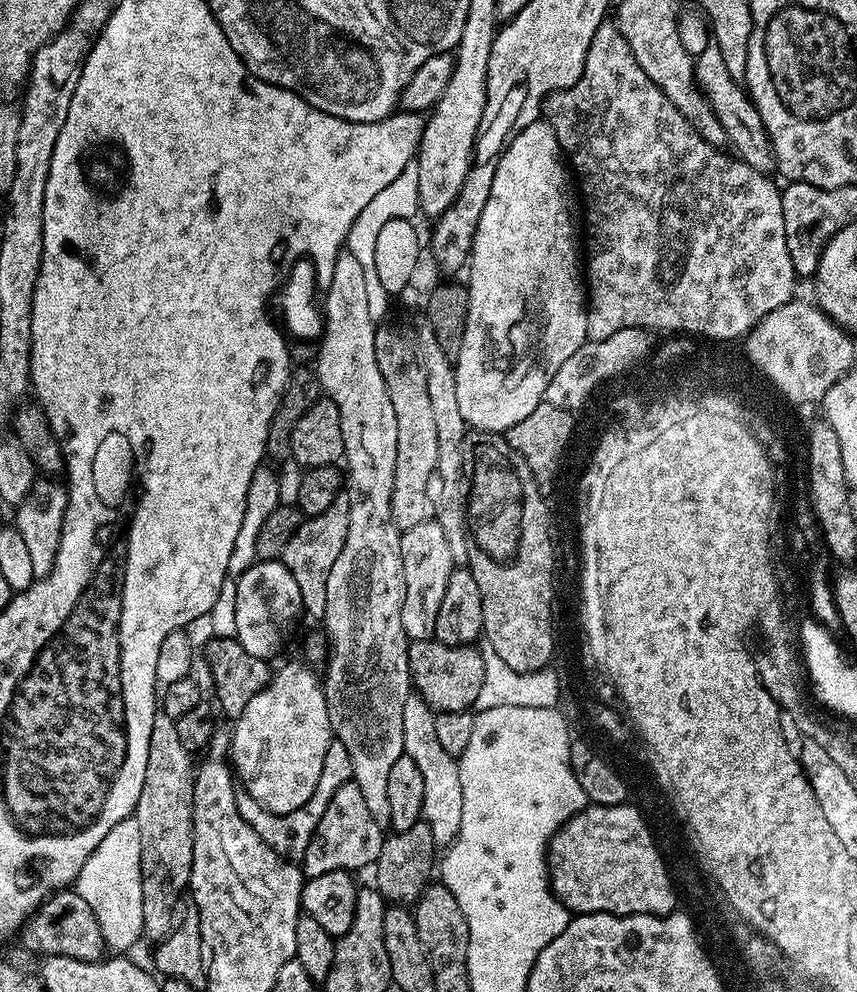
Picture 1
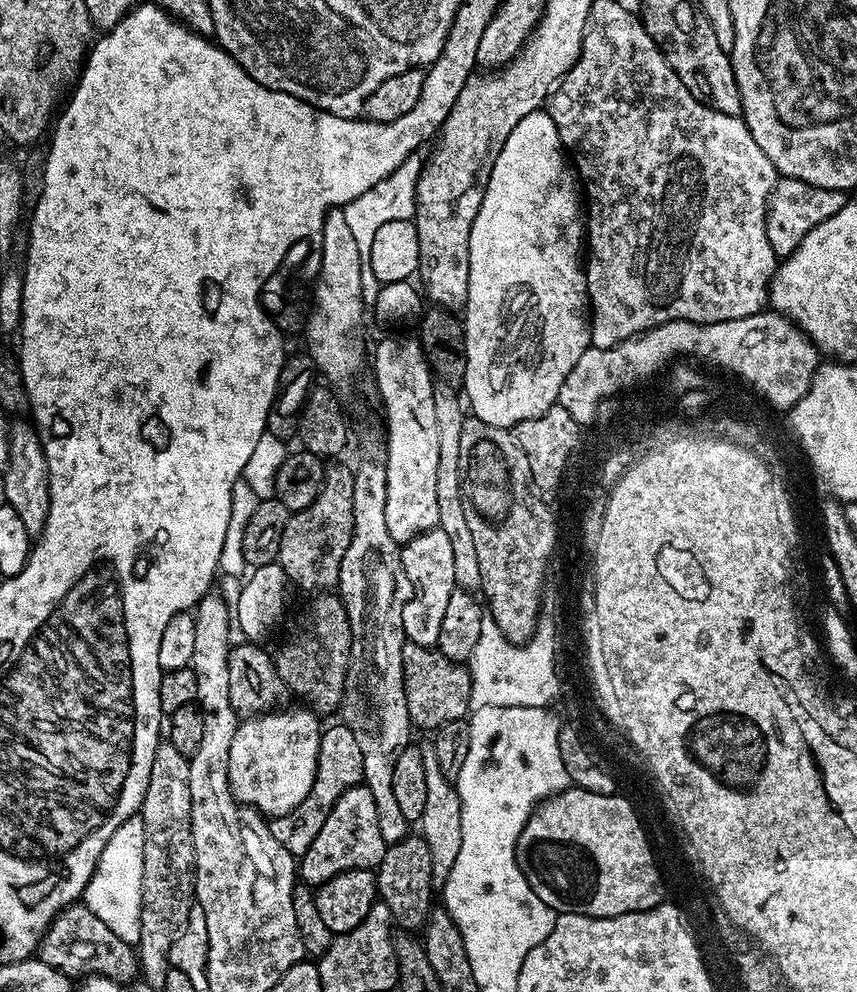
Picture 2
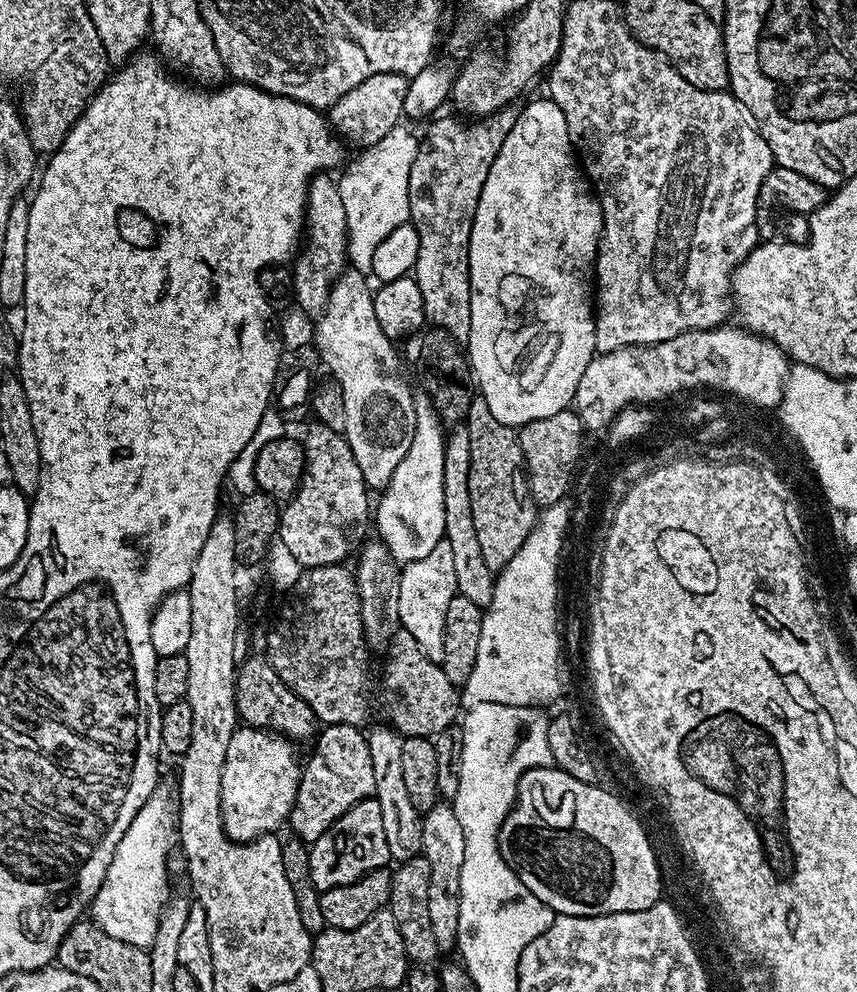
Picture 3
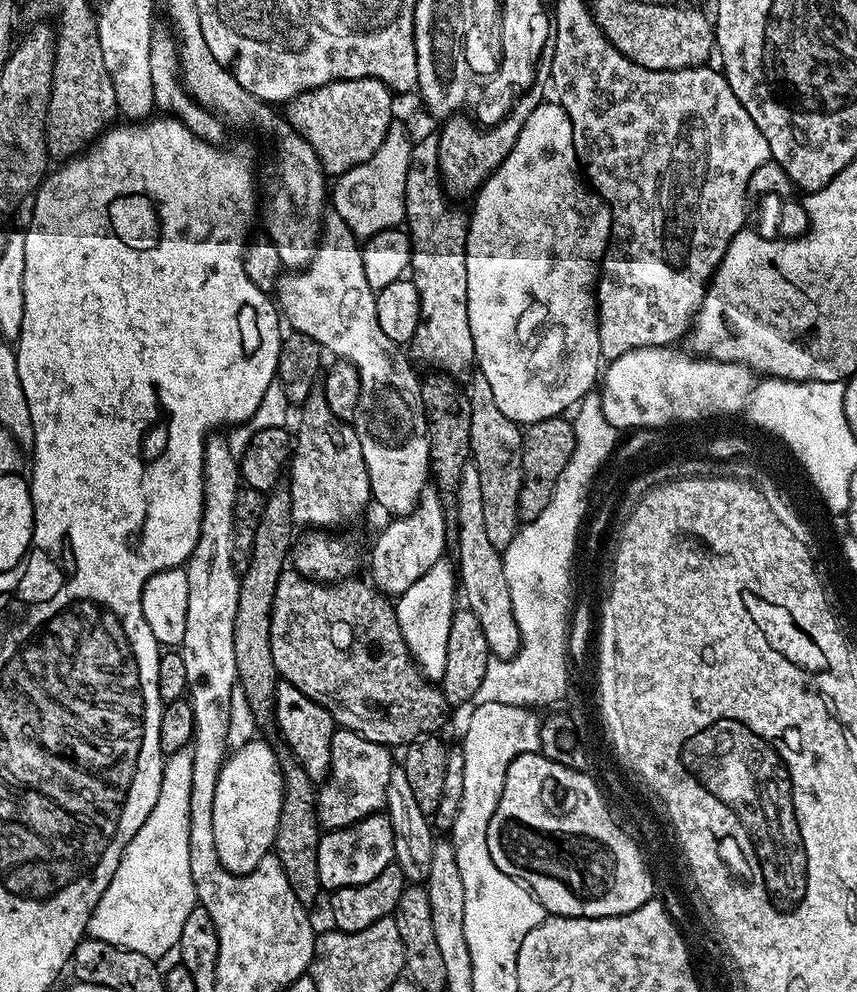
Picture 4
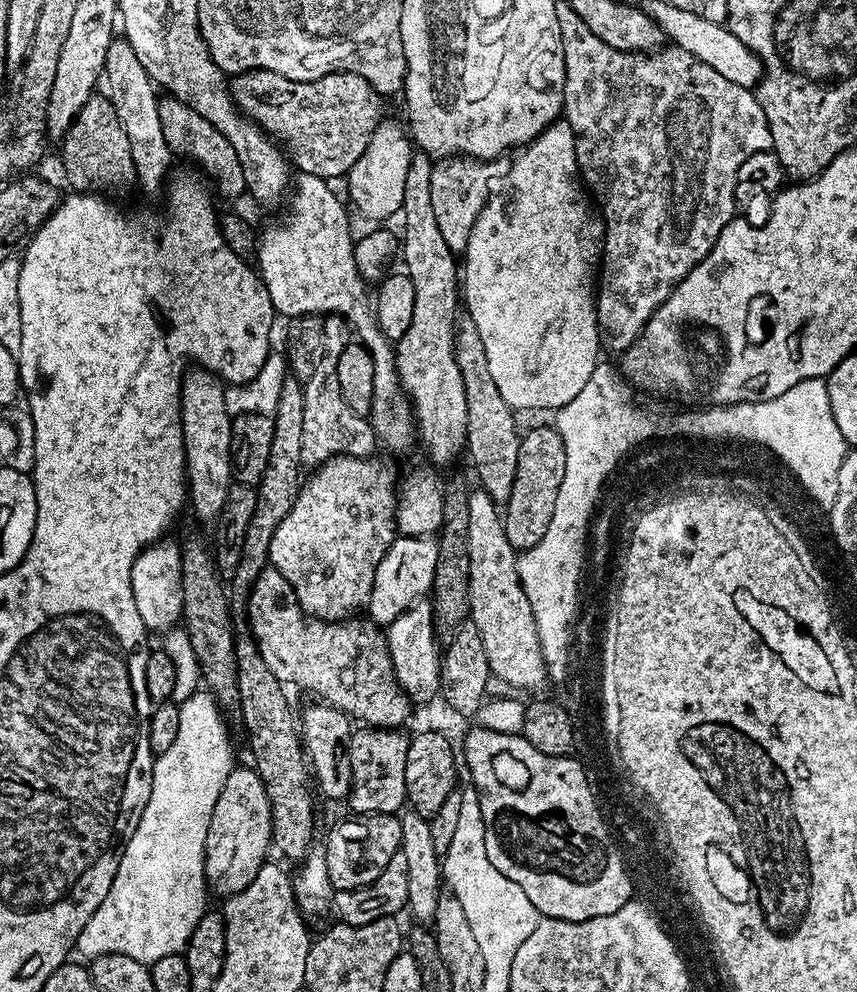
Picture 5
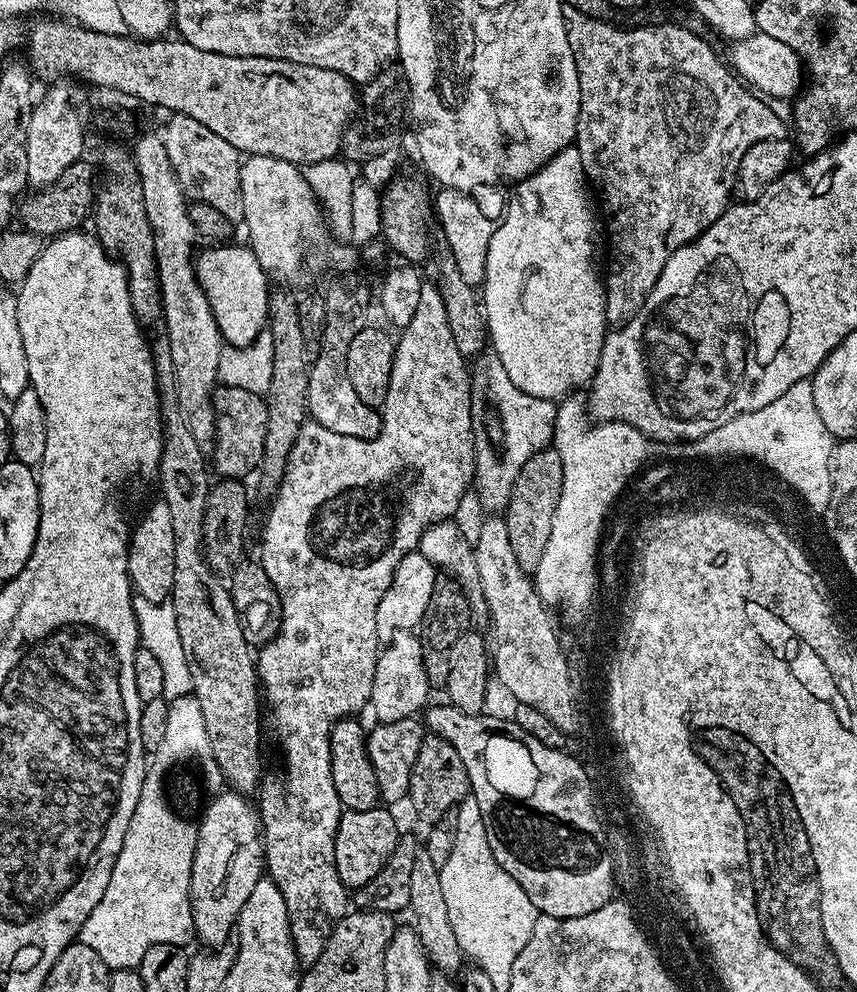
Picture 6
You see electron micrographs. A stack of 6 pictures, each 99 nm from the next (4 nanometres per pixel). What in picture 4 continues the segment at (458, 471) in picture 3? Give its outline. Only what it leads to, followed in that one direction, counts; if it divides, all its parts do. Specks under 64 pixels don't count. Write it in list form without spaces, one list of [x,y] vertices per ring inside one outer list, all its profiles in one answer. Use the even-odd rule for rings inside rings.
[[[469,462],[462,470],[462,482],[456,495],[458,506],[458,542],[455,552],[460,554],[458,564],[458,584],[462,596],[468,599],[467,607],[482,622],[482,631],[486,633],[489,653],[493,657],[508,660],[520,649],[520,631],[514,618],[510,602],[510,586],[506,586],[504,558],[501,549],[490,542],[486,534],[484,515],[482,514],[482,482],[478,479],[475,464]]]

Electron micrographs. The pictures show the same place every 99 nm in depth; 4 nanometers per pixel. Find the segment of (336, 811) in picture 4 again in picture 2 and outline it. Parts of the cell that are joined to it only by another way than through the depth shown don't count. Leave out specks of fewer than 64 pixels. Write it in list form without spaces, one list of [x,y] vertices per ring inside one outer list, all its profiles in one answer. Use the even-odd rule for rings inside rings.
[[[336,722],[333,728],[325,727],[320,734],[320,745],[318,746],[318,766],[316,767],[316,777],[314,786],[310,786],[310,794],[290,810],[290,814],[275,817],[271,821],[270,827],[274,838],[286,846],[286,850],[294,857],[302,857],[306,850],[310,850],[310,842],[318,838],[318,830],[322,830],[322,822],[334,810],[334,802],[346,794],[355,784],[361,783],[364,779],[362,770],[362,750],[358,750],[358,741],[354,739],[354,734],[343,722]]]

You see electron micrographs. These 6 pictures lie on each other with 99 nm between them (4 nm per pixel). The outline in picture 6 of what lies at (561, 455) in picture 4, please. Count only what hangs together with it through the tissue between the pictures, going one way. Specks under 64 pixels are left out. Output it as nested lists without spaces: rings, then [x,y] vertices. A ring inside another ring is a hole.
[[[555,446],[538,450],[524,466],[512,483],[508,506],[502,515],[510,534],[510,547],[518,566],[526,573],[535,573],[542,550],[546,550],[546,538],[550,538],[550,526],[554,522],[556,504],[562,494],[562,458]]]

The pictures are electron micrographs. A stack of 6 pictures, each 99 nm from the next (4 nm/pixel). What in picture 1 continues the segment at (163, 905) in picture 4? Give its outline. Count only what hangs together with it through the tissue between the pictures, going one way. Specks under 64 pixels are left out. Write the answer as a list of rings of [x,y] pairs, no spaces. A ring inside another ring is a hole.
[[[130,815],[122,822],[118,822],[118,826],[114,826],[114,830],[110,830],[110,834],[106,834],[106,838],[102,838],[102,842],[98,842],[98,846],[86,858],[86,862],[82,866],[82,870],[77,874],[74,881],[74,891],[82,898],[86,898],[86,906],[90,906],[90,910],[94,910],[94,918],[98,918],[98,926],[102,930],[102,938],[105,945],[109,949],[112,948],[113,953],[124,954],[127,948],[132,948],[139,941],[141,942],[144,935],[142,924],[142,878],[140,877],[139,855],[142,854],[141,835],[138,830],[138,822],[135,815]]]

